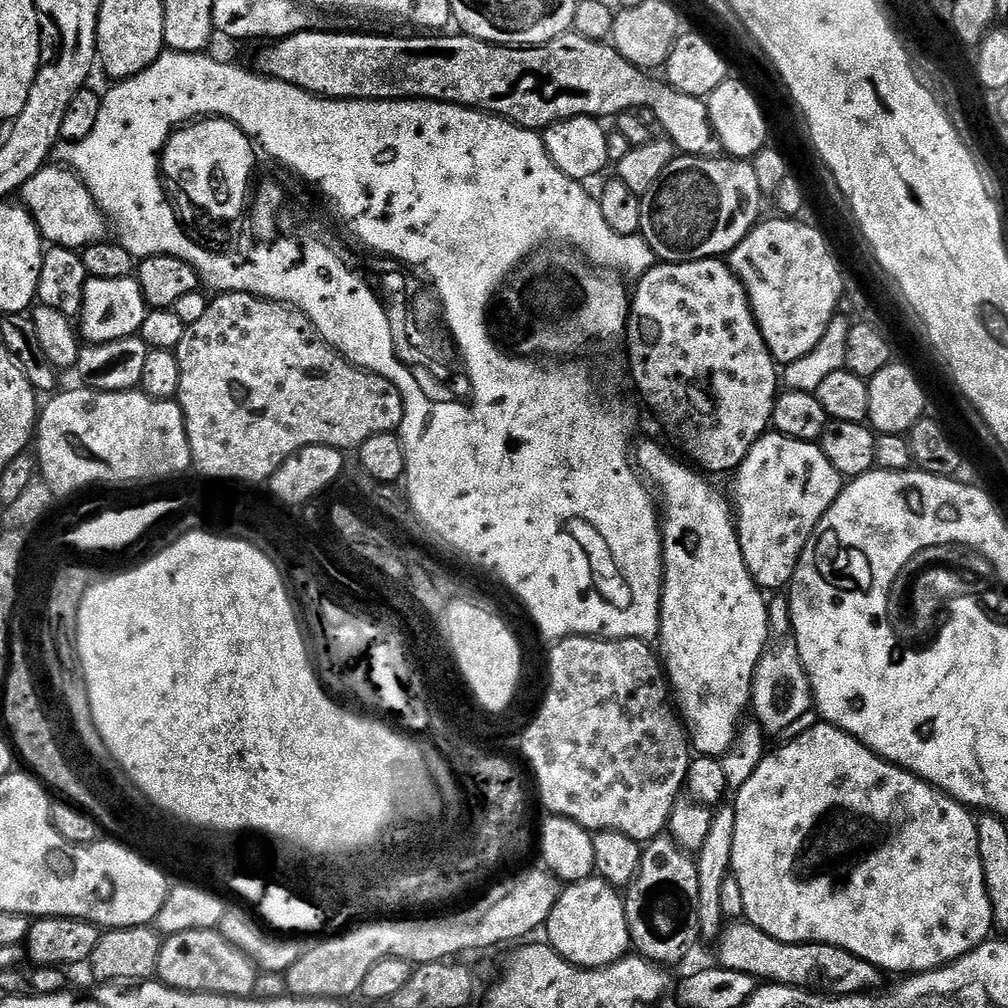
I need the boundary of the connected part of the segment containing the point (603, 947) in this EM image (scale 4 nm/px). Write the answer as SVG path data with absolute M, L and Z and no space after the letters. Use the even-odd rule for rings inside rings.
M595 874L586 880L580 880L576 884L567 885L561 891L554 910L548 915L547 932L547 943L552 945L559 956L566 958L571 964L576 964L579 968L607 968L614 961L621 960L624 956L629 955L632 943L626 922L624 896Z

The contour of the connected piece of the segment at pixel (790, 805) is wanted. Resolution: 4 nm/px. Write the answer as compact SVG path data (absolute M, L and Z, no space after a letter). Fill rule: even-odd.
M816 722L813 728L794 737L777 752L769 751L734 798L736 825L731 875L741 887L747 923L757 933L783 944L829 944L870 962L885 973L900 972L896 974L929 972L943 968L945 964L953 964L993 935L992 907L986 890L986 878L982 874L982 858L978 854L977 817L965 805L953 800L933 784L926 783L921 776L884 760L877 752L871 752L861 740L833 724Z

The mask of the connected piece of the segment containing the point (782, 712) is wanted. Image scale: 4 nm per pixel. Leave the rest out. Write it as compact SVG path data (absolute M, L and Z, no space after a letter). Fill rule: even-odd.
M774 612L774 618L776 618L776 620L773 620L770 624L776 624L776 628L778 628L778 638L780 638L780 640L776 640L776 648L772 648L772 654L763 654L763 656L760 657L759 665L756 668L756 678L752 683L752 702L750 705L751 713L755 714L757 722L770 736L774 736L784 731L794 722L798 721L800 718L799 714L804 716L808 712L811 713L814 706L812 687L809 686L808 675L806 675L804 667L801 664L801 655L798 654L797 642L792 642L792 640L790 640L790 636L788 636L788 626L792 622L782 620L782 618L784 618L784 612ZM780 687L785 687L786 689L792 691L792 704L794 707L798 708L799 714L792 710L787 712L787 710L780 705Z

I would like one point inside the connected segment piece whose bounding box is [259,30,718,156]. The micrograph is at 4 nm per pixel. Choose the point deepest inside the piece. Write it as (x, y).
(533, 86)

